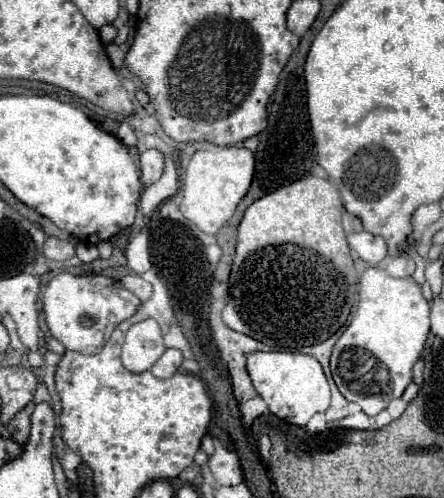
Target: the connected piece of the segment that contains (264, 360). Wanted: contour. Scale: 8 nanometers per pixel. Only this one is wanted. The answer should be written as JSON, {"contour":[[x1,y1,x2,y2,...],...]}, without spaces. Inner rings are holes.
{"contour":[[330,350,330,360,328,360,330,376,324,376,326,372,322,372,320,362,312,356,308,356,308,354,298,354,298,352,254,352,254,354,248,356,248,372,250,372,250,378,252,378,252,384,254,384,256,392,264,398,264,402,268,404,272,414,286,420,288,424,306,426,308,420,314,414,326,412,329,405,332,404,330,390,331,396,332,388,338,390,338,386,332,378,332,364,330,362,332,362,332,350]]}

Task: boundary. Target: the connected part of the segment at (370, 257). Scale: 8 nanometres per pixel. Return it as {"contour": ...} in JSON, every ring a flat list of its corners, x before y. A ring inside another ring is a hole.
{"contour":[[366,230,360,232,350,232,348,234,348,244,350,248,368,264,378,264,386,258,388,254,388,246,384,242,382,236,378,234,370,234]]}

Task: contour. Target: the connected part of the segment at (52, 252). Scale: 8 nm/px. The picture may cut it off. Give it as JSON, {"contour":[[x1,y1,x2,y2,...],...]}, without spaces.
{"contour":[[46,238,46,242,44,242,44,256,48,260,68,260,74,256,74,250,76,250,76,246,66,240]]}

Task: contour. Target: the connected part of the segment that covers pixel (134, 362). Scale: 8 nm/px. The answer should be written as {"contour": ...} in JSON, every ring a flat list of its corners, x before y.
{"contour":[[146,318,136,322,126,332,126,342,122,346,122,364,130,372,146,372,164,354,164,338,156,320]]}

